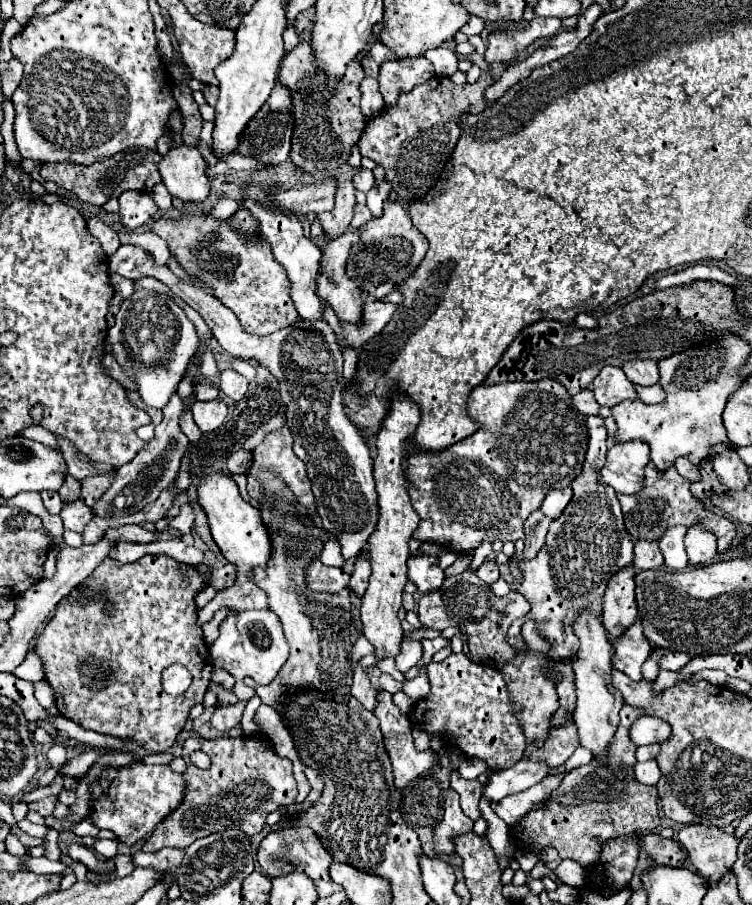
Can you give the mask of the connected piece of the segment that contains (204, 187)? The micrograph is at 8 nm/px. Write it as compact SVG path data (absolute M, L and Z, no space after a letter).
M179 145L169 149L159 163L165 187L181 201L205 201L209 195L209 179L205 175L205 159L197 147Z

